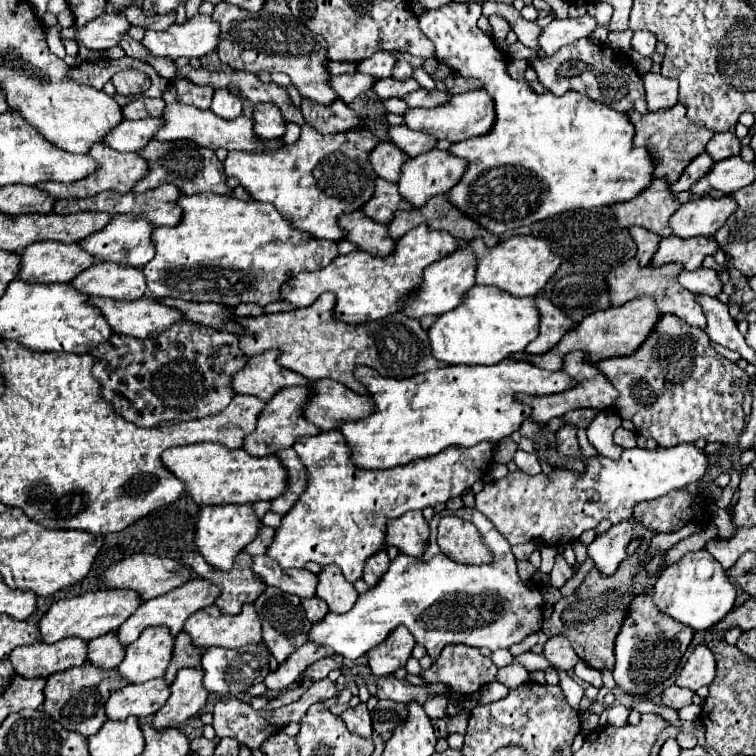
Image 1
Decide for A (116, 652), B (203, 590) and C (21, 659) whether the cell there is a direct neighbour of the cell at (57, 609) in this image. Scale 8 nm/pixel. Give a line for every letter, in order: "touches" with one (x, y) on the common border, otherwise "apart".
A: touches (100, 635)
B: touches (128, 617)
C: touches (63, 639)

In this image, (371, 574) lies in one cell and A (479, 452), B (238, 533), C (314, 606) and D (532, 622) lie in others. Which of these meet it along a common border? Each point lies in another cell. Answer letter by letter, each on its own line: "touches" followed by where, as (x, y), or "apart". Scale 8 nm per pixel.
A: touches (368, 557)
B: apart
C: apart
D: touches (381, 575)

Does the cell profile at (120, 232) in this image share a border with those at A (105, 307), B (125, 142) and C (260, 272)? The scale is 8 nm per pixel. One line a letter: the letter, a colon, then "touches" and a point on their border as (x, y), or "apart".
A: apart
B: apart
C: touches (153, 247)

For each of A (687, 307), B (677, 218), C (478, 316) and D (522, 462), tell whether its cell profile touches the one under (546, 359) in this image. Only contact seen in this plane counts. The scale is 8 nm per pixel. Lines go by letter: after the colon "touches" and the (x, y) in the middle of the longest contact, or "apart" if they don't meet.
A: touches (641, 295)
B: apart
C: touches (517, 352)
D: apart

